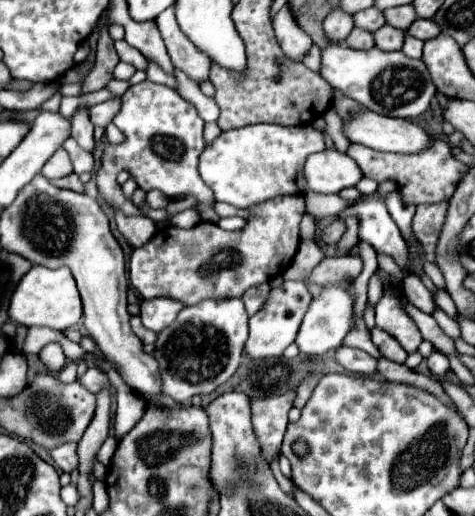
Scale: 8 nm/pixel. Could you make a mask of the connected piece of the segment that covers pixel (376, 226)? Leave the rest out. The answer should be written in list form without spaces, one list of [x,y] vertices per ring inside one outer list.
[[[386,181],[377,189],[378,195],[360,197],[346,209],[346,215],[358,217],[358,239],[374,247],[376,253],[390,255],[396,265],[408,273],[408,247],[400,235],[398,225],[386,209],[384,196],[396,189],[396,184]]]

